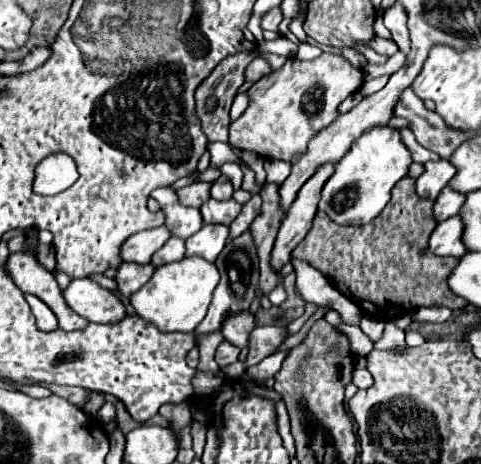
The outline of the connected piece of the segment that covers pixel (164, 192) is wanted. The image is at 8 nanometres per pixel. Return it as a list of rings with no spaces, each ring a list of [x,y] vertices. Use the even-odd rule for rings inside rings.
[[[156,188],[152,194],[152,198],[156,198],[162,206],[162,214],[164,214],[164,226],[170,230],[172,236],[178,238],[190,238],[200,226],[204,226],[200,210],[192,208],[192,206],[184,206],[180,204],[180,198],[176,194],[176,188]]]

